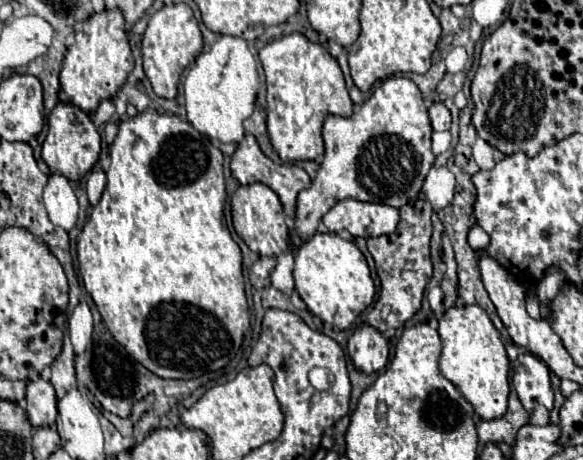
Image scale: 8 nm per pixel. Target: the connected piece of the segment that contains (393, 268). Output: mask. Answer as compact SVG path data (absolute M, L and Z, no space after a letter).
M415 198L411 200L411 204L405 204L399 212L401 212L401 220L393 234L367 240L369 252L375 260L377 276L381 280L379 300L375 302L373 310L367 316L367 324L377 328L379 332L401 328L421 308L425 286L433 274L431 252L429 252L429 240L433 234L431 202Z

